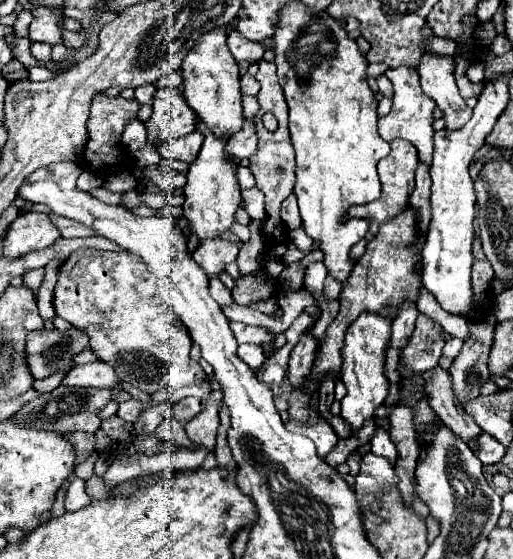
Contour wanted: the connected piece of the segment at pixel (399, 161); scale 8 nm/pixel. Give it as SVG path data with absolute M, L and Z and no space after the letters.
M393 140L391 142L391 152L387 158L383 158L379 162L379 180L381 180L381 196L377 200L373 200L371 204L363 204L363 206L351 206L345 212L345 218L363 218L369 222L369 232L375 236L379 230L381 220L387 220L389 216L397 216L397 212L403 212L403 208L407 208L409 204L409 196L413 192L413 184L415 184L415 168L417 168L417 150L413 148L413 144L405 142L405 140Z

